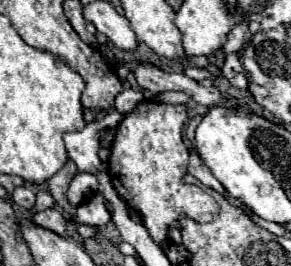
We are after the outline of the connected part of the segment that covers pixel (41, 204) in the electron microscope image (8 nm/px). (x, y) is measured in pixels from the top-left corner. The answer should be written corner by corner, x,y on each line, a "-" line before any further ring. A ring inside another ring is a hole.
38,191
36,193
36,207
32,209
32,213
38,213
38,211
44,211
48,207
54,207
54,199
48,191

